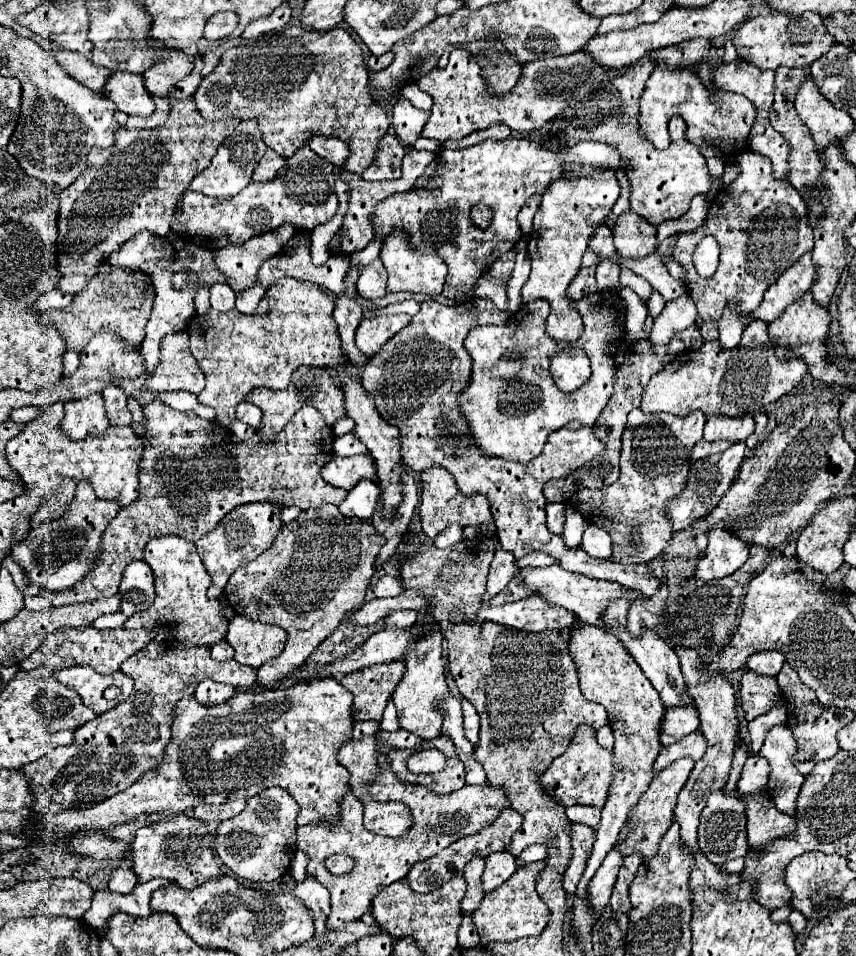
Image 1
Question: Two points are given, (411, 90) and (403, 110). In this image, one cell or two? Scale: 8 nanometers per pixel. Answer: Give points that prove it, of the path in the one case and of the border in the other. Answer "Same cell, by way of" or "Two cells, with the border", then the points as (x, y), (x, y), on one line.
Two cells, with the border (399, 95), (404, 96), (405, 98), (409, 98), (409, 100), (411, 100), (411, 102), (418, 109), (423, 109), (430, 112)

